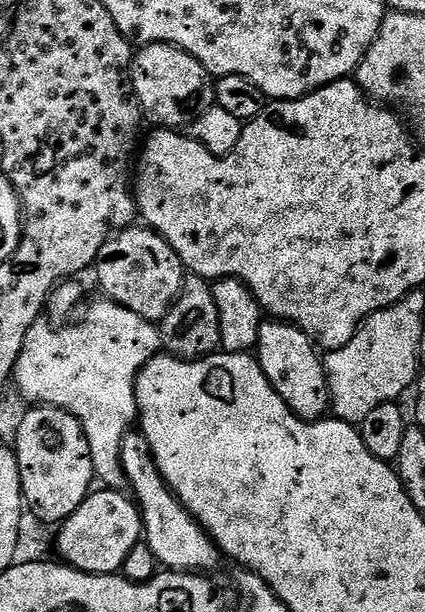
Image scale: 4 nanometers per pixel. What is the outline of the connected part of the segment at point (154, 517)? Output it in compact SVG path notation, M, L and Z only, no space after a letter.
M142 433L124 434L118 450L119 462L123 465L123 474L127 477L128 484L135 489L133 498L138 505L139 513L143 516L145 545L153 552L156 563L167 570L184 572L211 572L207 570L217 569L221 561L219 547L211 541L207 531L179 503L179 499L167 486L167 482L155 466L155 460L151 456L151 451Z

